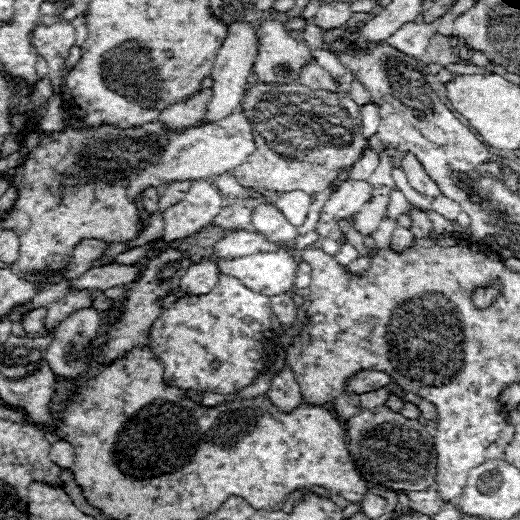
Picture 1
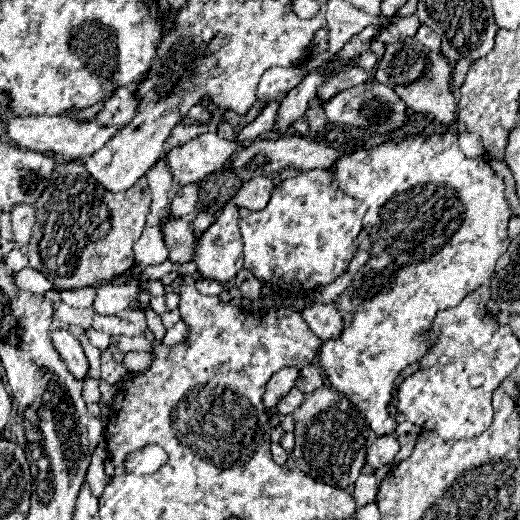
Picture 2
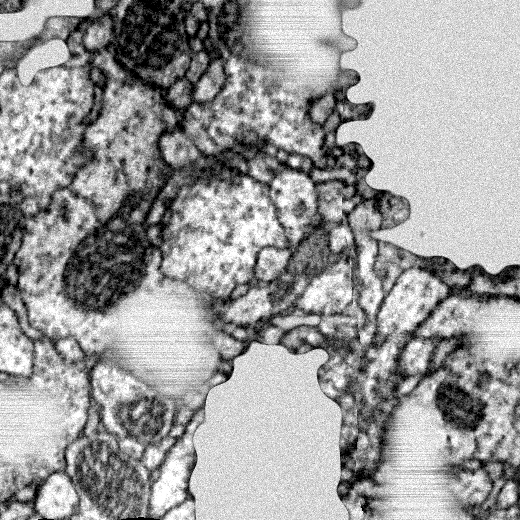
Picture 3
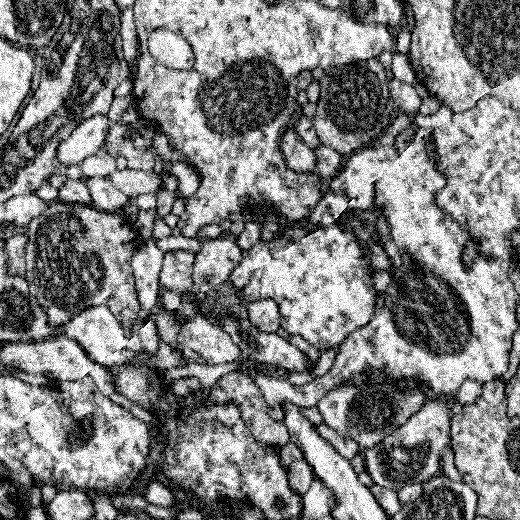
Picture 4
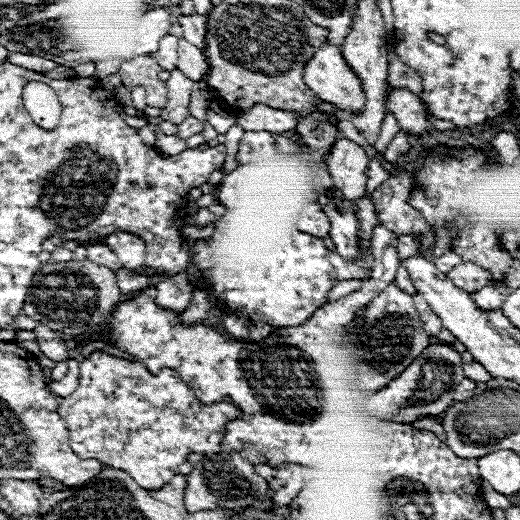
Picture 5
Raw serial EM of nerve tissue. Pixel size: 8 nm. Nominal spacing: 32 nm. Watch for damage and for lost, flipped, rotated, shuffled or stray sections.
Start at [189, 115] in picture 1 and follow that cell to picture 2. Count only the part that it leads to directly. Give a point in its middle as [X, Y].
[120, 107]

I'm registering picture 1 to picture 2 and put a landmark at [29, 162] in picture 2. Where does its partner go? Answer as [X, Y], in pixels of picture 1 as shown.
[264, 61]

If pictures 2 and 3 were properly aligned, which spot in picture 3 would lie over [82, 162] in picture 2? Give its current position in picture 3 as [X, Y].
[450, 292]

